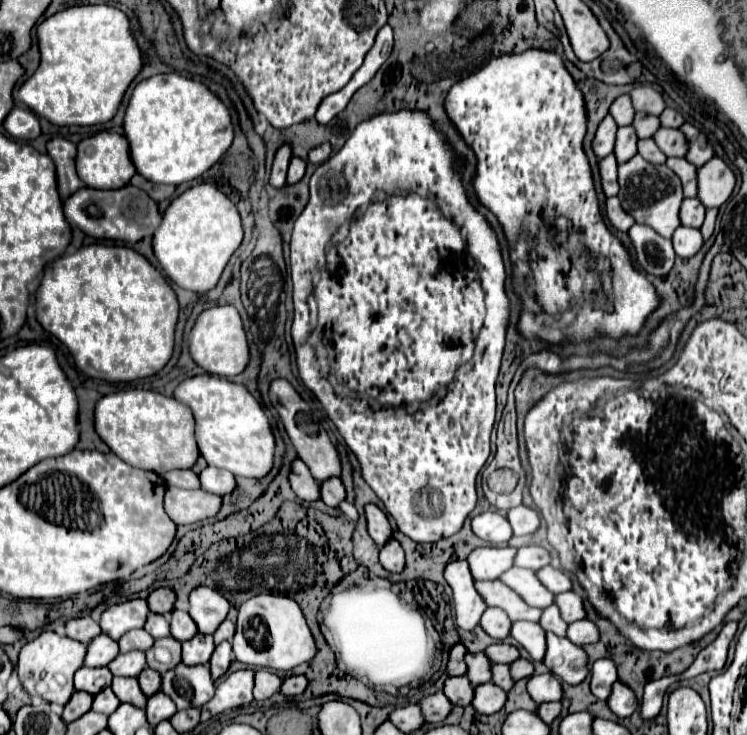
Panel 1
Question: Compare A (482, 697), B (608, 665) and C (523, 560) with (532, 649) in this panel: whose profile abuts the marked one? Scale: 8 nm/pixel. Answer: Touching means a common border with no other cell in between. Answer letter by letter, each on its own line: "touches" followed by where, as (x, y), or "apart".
A: apart
B: apart
C: apart

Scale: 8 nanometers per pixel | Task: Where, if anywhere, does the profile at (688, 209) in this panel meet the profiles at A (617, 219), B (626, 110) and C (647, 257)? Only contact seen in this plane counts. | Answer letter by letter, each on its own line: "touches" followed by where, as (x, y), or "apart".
A: apart
B: apart
C: apart

